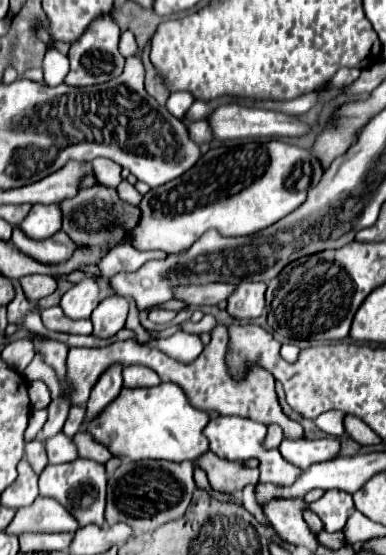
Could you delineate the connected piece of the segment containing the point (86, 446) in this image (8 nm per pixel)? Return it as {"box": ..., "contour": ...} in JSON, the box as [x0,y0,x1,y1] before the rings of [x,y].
{"box":[73,431,115,463],"contour":[[[79,431],[75,437],[73,437],[75,445],[79,447],[79,457],[85,457],[85,459],[93,459],[97,463],[107,463],[109,459],[113,459],[115,455],[111,451],[107,451],[105,445],[99,445],[99,441],[95,437],[91,437],[91,433],[85,433],[85,431]]]}

